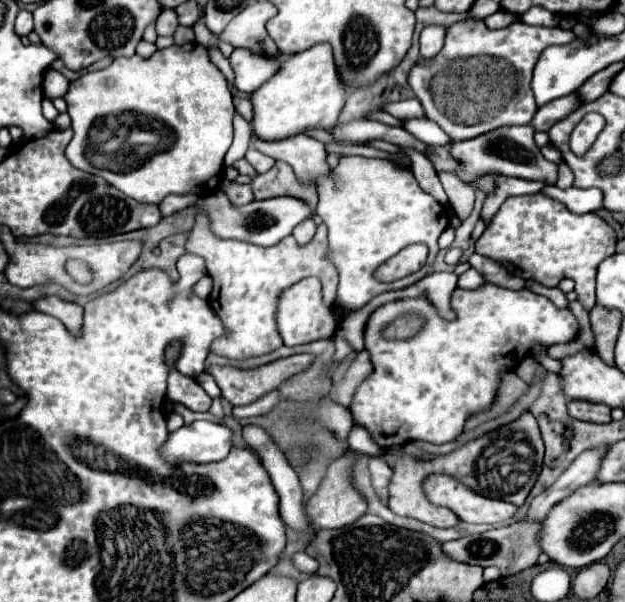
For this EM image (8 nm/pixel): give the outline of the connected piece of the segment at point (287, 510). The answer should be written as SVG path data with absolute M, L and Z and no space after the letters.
M246 425L242 429L242 437L250 447L258 449L258 453L262 457L262 465L266 467L266 471L272 479L272 485L280 497L282 521L296 531L306 529L310 521L302 507L302 487L298 481L298 475L288 465L286 457L280 453L280 449L272 443L272 439L266 435L266 431L262 427Z

